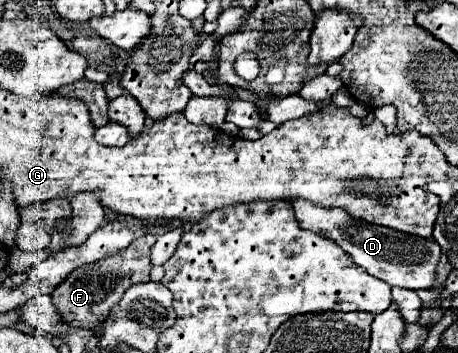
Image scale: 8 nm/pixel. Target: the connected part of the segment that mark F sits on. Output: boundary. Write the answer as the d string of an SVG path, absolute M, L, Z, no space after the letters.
M150 234L136 238L130 246L126 246L126 250L120 250L118 254L112 254L110 258L104 258L100 262L90 262L86 266L80 266L78 270L74 270L74 274L70 274L52 292L52 302L58 306L62 318L76 328L94 330L106 318L106 314L110 314L110 310L116 306L116 302L120 302L122 294L130 286L150 280L152 266L150 266L148 254L150 254L150 248L154 242L156 242L156 236L150 236Z

